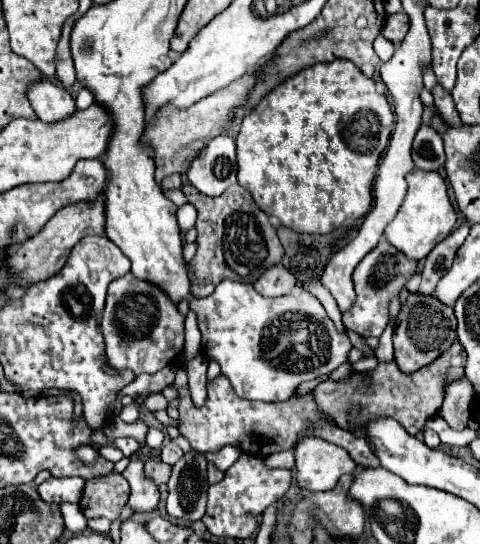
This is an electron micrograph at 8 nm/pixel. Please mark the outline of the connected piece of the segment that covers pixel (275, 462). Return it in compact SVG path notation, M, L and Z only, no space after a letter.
M295 447L291 450L284 450L280 454L270 454L268 458L264 458L264 464L268 468L288 468L292 470L294 468L294 450Z

